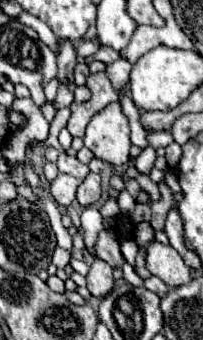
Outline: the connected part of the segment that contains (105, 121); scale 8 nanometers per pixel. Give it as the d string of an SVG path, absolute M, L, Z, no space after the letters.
M113 101L91 119L83 141L95 157L121 167L129 161L129 133L129 119L123 113L121 101Z

